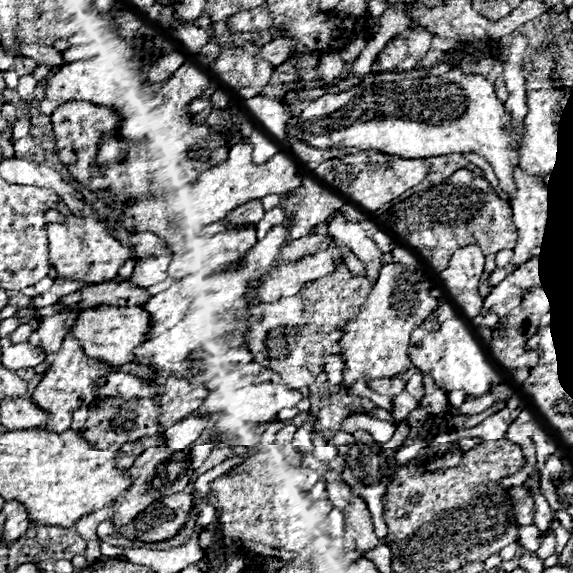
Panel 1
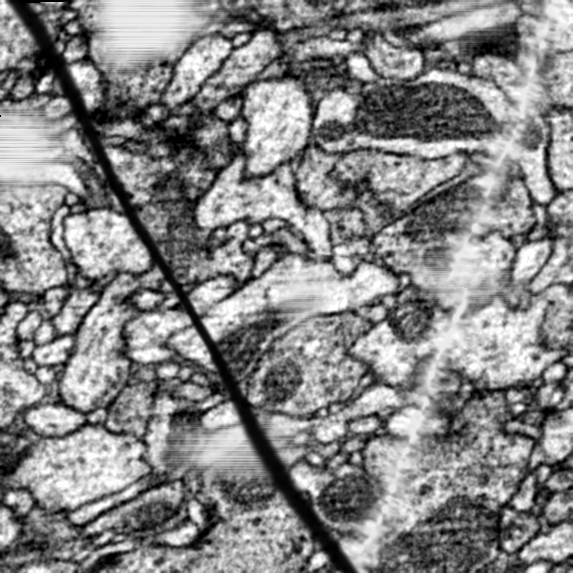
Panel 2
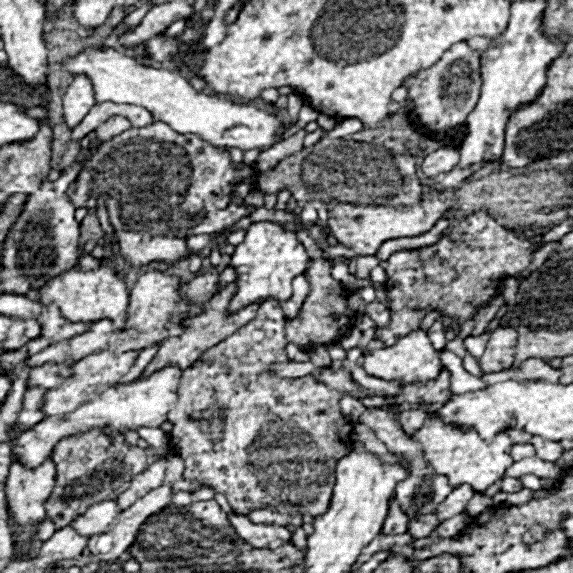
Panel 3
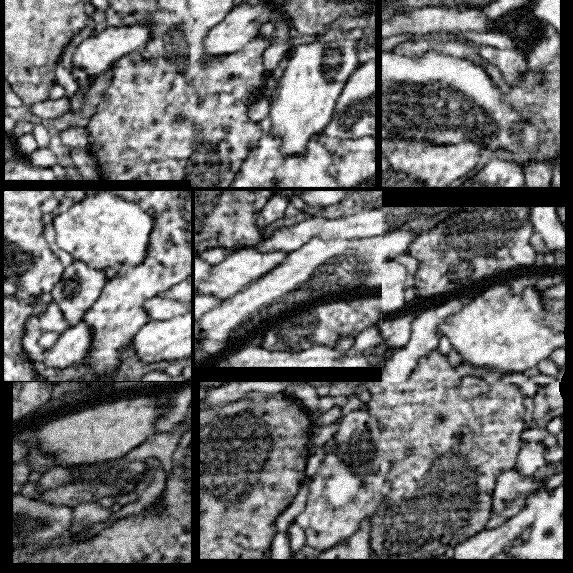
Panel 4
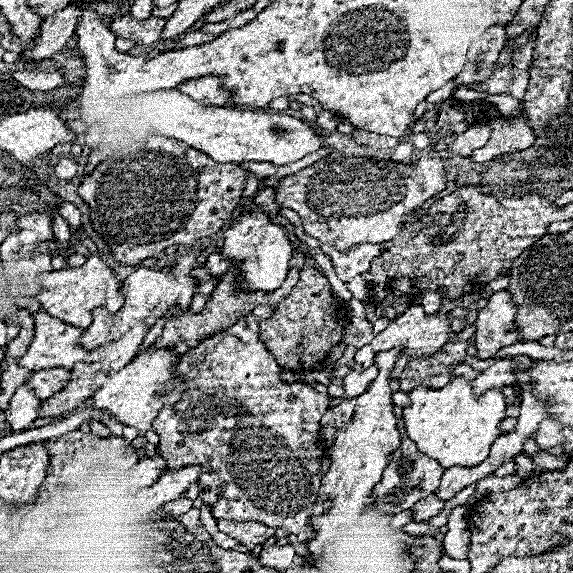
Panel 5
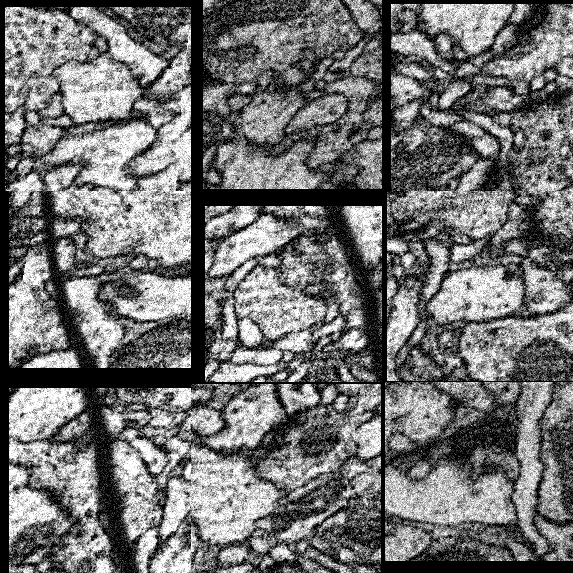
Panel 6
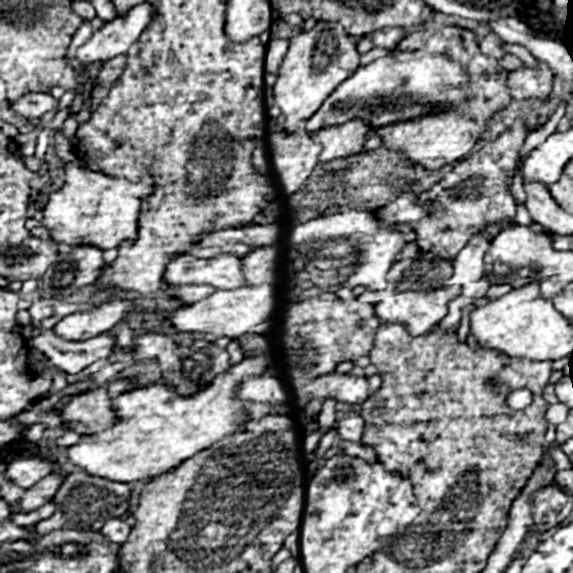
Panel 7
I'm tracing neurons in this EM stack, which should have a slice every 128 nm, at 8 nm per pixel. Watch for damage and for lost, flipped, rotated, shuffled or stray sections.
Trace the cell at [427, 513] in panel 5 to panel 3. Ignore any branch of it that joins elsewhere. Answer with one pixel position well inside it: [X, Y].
[420, 528]

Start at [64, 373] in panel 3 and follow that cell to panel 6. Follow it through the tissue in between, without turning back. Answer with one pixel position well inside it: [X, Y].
[298, 393]

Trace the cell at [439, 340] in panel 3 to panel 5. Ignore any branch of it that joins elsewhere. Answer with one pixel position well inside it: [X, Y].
[431, 302]

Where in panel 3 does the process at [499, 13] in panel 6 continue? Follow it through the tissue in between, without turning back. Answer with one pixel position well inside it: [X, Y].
[463, 457]

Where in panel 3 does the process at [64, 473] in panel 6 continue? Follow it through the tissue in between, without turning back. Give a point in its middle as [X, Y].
[266, 442]

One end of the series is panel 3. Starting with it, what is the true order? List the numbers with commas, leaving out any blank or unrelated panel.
3, 5, 6, 1, 2, 4, 7

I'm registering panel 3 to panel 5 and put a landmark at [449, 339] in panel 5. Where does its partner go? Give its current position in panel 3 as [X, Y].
[460, 352]

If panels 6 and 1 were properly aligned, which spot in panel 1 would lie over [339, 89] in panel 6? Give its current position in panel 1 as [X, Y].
[497, 296]

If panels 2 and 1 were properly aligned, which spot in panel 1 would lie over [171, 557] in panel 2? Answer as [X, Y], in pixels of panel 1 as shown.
[165, 563]

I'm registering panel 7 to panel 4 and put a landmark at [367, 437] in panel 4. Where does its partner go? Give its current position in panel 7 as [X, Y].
[360, 463]

